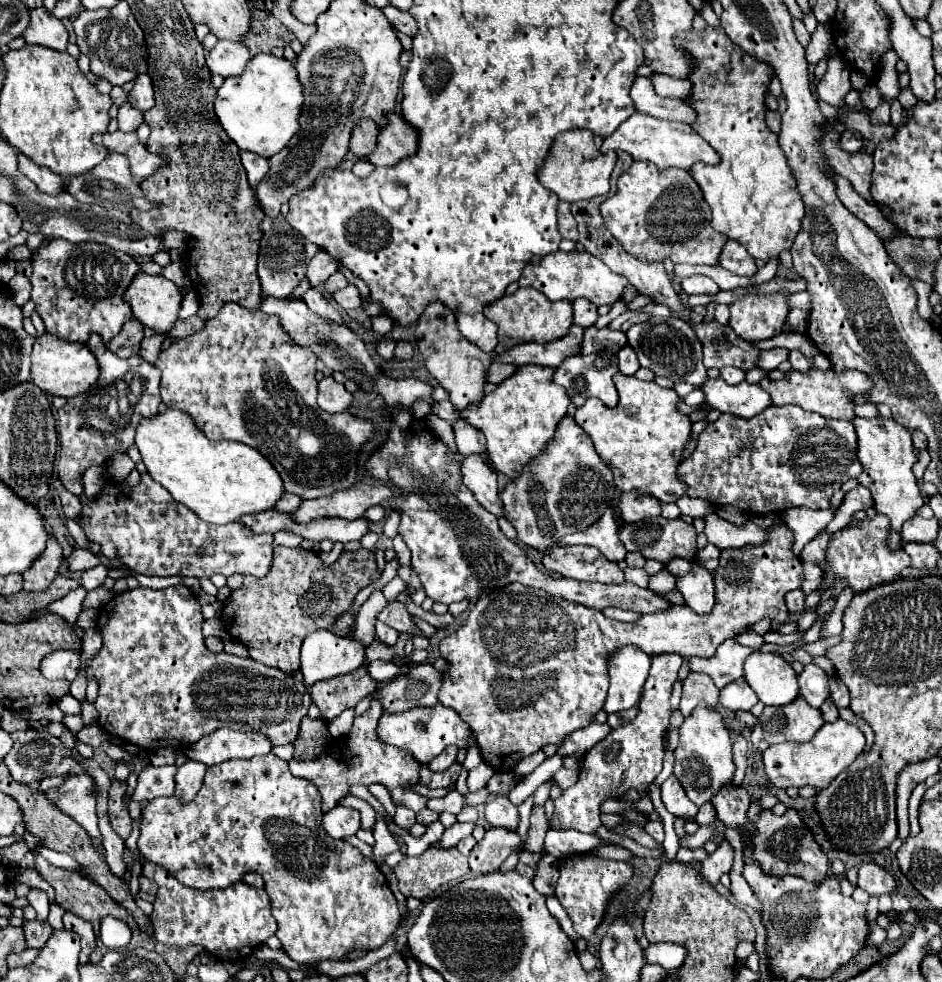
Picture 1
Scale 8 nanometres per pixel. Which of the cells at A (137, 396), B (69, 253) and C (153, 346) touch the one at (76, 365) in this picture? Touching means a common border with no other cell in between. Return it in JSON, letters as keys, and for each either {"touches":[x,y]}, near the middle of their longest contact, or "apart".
{"A":{"touches":[98,372]},"B":{"touches":[64,338]},"C":"apart"}

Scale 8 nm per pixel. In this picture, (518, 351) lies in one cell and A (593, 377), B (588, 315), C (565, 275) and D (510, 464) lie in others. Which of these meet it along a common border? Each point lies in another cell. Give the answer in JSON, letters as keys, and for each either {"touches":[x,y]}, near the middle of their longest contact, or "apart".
{"A":{"touches":[566,358]},"B":{"touches":[579,326]},"C":"apart","D":{"touches":[538,365]}}

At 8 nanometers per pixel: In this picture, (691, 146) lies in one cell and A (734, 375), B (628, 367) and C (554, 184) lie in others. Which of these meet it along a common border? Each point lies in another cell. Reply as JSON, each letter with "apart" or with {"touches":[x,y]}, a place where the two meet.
{"A":"apart","B":"apart","C":{"touches":[601,151]}}

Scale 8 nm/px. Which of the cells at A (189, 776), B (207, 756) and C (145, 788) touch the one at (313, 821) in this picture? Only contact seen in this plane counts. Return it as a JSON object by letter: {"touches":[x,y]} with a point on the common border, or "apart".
{"A":{"touches":[195,795]},"B":{"touches":[238,758]},"C":{"touches":[161,796]}}

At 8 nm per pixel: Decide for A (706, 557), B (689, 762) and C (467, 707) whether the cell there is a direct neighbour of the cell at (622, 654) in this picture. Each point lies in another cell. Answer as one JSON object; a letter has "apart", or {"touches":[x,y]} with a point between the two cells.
{"A":"apart","B":"apart","C":{"touches":[608,670]}}

